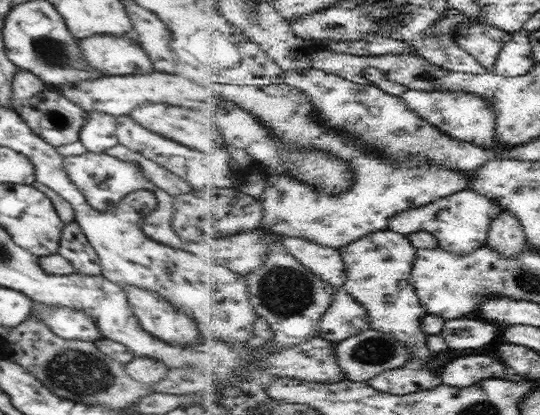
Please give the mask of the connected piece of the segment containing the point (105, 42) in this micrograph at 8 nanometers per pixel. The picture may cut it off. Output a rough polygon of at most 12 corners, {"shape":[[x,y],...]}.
{"shape":[[96,34],[84,60],[108,76],[155,70],[136,38]]}

